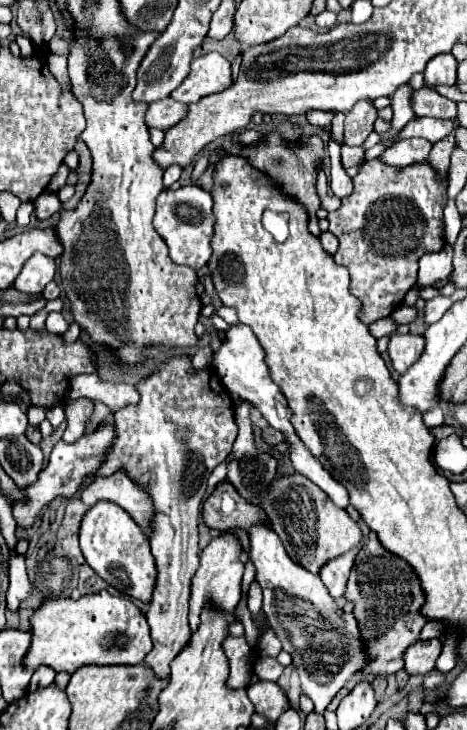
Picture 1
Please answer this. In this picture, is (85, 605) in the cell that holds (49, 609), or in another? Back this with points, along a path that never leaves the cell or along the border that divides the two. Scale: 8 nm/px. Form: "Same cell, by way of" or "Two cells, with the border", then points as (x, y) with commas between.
Same cell, by way of (67, 607)

